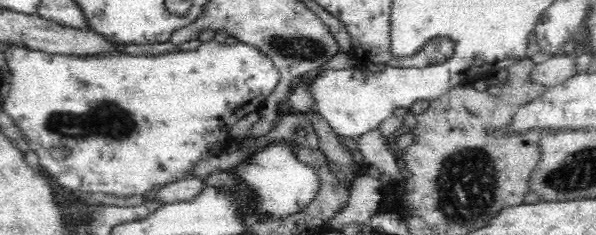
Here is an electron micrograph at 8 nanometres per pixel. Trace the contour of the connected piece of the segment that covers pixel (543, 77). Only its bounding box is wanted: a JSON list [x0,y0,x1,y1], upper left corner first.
[530,54,576,88]

